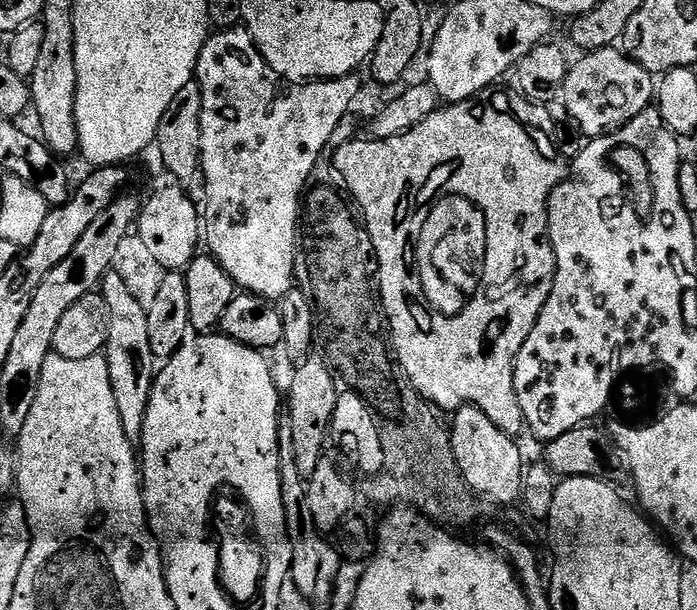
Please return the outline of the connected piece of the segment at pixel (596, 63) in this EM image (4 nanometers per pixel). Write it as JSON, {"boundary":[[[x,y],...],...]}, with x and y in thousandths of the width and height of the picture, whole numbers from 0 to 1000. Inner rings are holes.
{"boundary":[[[888,77],[865,79],[831,95],[828,105],[825,100],[816,110],[809,130],[806,166],[816,193],[832,208],[834,225],[854,226],[888,216],[937,169],[937,126]]]}

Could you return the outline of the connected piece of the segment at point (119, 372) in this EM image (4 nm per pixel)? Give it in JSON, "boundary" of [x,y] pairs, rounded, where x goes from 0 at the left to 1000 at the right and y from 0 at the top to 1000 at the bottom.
{"boundary":[[[164,443],[156,444],[146,461],[146,484],[149,505],[155,510],[155,561],[146,579],[155,593],[158,626],[162,639],[164,659],[168,666],[169,685],[178,702],[179,713],[189,725],[199,723],[201,705],[207,700],[209,685],[209,666],[212,648],[218,644],[218,625],[221,621],[221,585],[215,574],[215,548],[212,546],[212,515],[208,500],[199,498],[181,462]]]}

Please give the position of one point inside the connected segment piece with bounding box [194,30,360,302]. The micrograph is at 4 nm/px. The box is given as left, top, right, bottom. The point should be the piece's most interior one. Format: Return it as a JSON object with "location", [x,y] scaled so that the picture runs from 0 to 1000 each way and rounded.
{"location":[372,234]}

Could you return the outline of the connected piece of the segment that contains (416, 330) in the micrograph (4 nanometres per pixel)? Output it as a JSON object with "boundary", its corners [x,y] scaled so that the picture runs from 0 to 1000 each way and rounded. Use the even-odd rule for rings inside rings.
{"boundary":[[[707,141],[704,144],[694,144],[686,156],[674,159],[671,164],[656,164],[644,169],[641,174],[627,175],[626,182],[618,184],[618,187],[605,200],[600,200],[593,210],[582,213],[577,220],[571,220],[565,226],[554,226],[552,230],[535,230],[532,226],[524,226],[524,230],[505,230],[501,236],[491,238],[489,243],[478,252],[476,275],[482,280],[484,292],[494,300],[495,310],[492,308],[492,313],[498,316],[501,323],[505,320],[506,325],[511,326],[512,336],[509,334],[509,339],[519,351],[527,352],[528,367],[532,369],[534,375],[534,387],[538,389],[539,407],[544,407],[545,433],[549,433],[551,492],[555,493],[557,511],[561,513],[562,520],[562,534],[567,538],[568,570],[572,570],[572,587],[574,592],[577,592],[572,608],[577,611],[577,616],[580,613],[581,620],[591,628],[593,639],[597,641],[605,654],[615,656],[617,661],[627,662],[631,669],[638,669],[638,672],[643,674],[643,679],[653,677],[656,670],[666,664],[677,664],[689,672],[692,679],[697,679],[697,682],[703,685],[703,690],[712,695],[719,707],[730,711],[740,711],[740,707],[743,707],[745,702],[750,703],[753,700],[753,692],[752,680],[746,675],[746,667],[740,657],[740,641],[737,639],[735,615],[737,613],[740,589],[743,587],[743,574],[749,574],[755,554],[760,554],[760,541],[766,541],[766,534],[778,515],[778,502],[783,502],[783,489],[789,482],[792,464],[795,462],[795,449],[798,448],[798,420],[793,418],[792,398],[786,393],[786,326],[792,323],[793,311],[816,287],[818,275],[811,266],[811,261],[806,259],[801,249],[796,251],[792,248],[793,236],[788,236],[786,228],[782,225],[780,213],[772,208],[782,208],[792,200],[792,190],[789,190],[786,184],[789,180],[780,174],[768,177],[766,170],[753,164],[750,157],[742,154],[739,149],[735,149],[736,152],[727,151],[726,146],[717,143],[719,141]],[[585,407],[651,407],[651,433],[666,433],[666,436],[671,436],[671,443],[669,443],[669,446],[663,443],[663,446],[660,446],[660,456],[657,456],[660,466],[666,466],[666,472],[671,472],[671,475],[669,475],[669,492],[660,492],[660,495],[669,495],[669,505],[671,505],[671,508],[669,508],[660,521],[654,521],[651,528],[648,528],[648,525],[628,525],[628,531],[620,531],[620,538],[611,544],[611,518],[608,518],[608,511],[605,511],[603,505],[594,505],[594,502],[591,502],[591,485],[588,485],[588,475],[582,472],[582,469],[591,469],[591,466],[585,466],[588,459],[585,459],[585,449],[580,446],[580,443],[582,443],[582,430],[585,430],[585,423],[588,423],[588,420],[585,420]]]}

